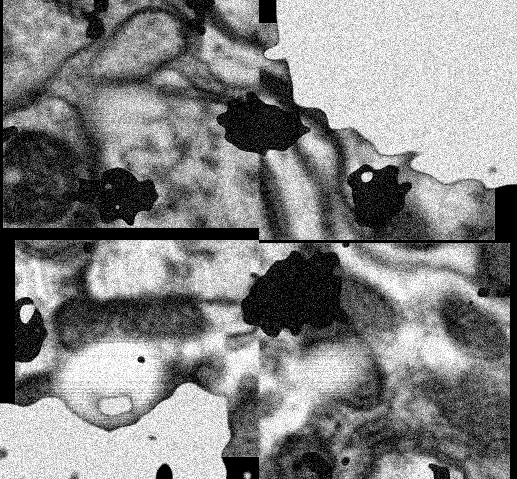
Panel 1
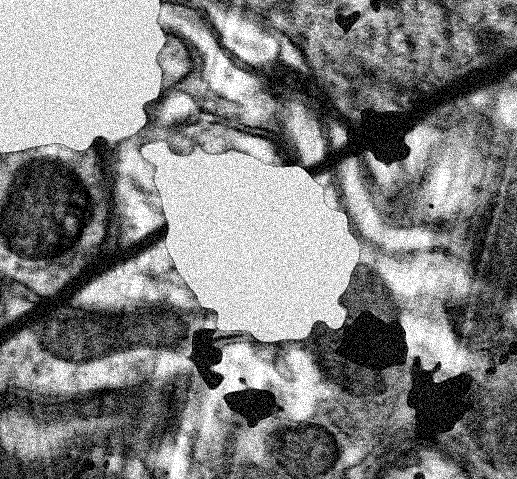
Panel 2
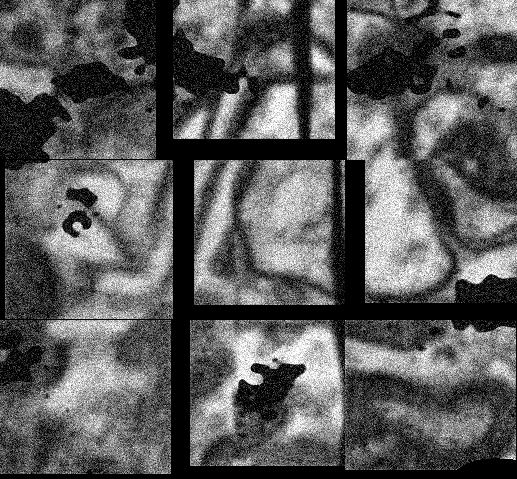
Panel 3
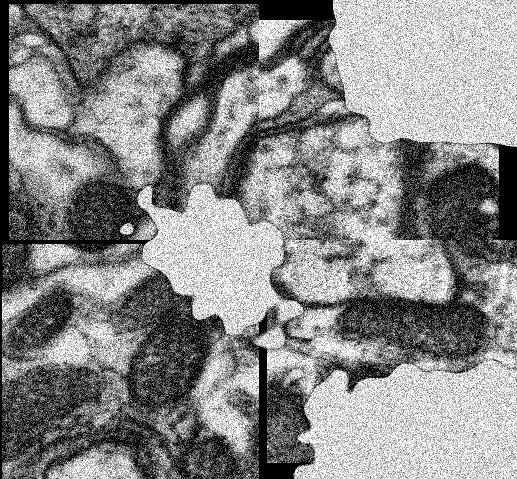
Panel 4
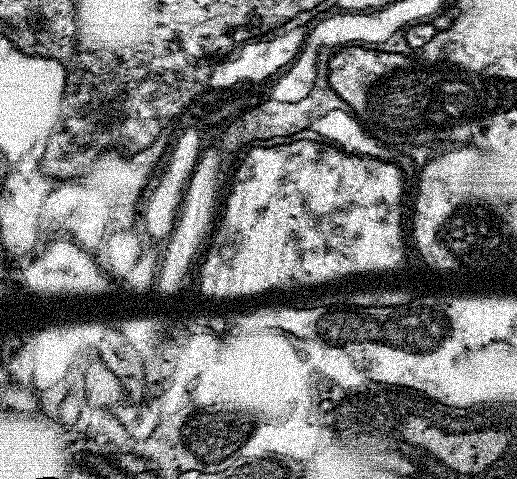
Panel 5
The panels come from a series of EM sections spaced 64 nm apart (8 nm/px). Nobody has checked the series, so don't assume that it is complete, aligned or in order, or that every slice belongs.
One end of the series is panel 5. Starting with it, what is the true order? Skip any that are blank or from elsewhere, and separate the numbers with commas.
5, 3, 2, 1, 4

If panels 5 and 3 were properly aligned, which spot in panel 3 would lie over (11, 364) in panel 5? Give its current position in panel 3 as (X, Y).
(18, 414)

